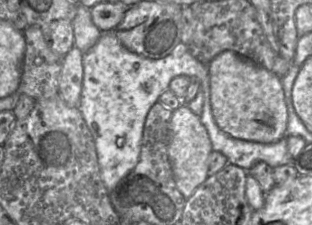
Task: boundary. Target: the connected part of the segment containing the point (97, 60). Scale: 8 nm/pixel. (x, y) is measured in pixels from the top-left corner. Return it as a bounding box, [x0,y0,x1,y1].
[78,31,210,193]

